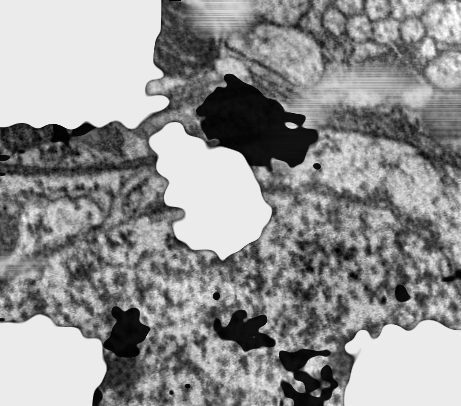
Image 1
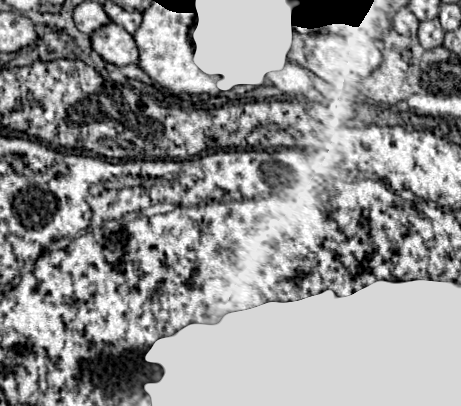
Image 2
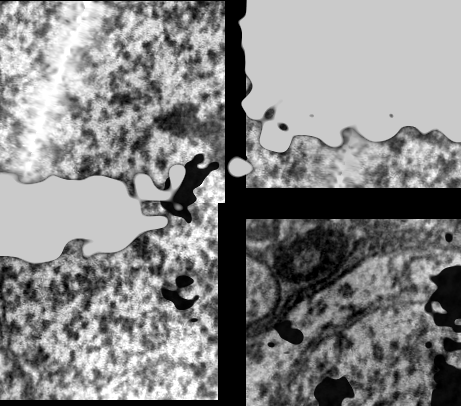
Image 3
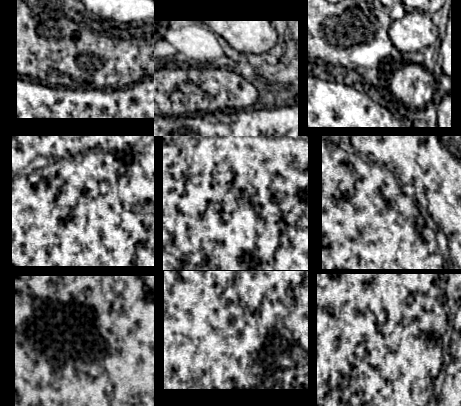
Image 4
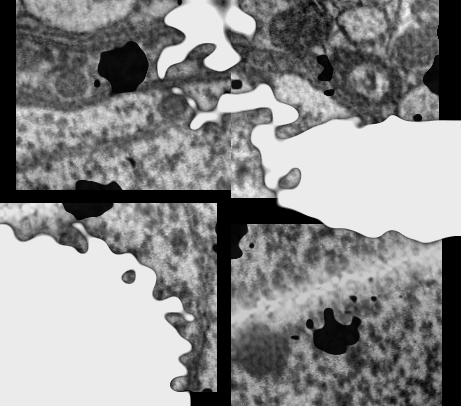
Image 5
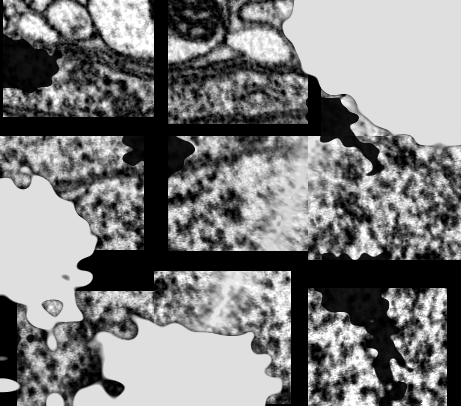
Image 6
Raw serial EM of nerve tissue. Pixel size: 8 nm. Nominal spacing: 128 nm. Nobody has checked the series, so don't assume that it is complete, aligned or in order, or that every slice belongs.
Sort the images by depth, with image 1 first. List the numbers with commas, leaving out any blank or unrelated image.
1, 2, 4, 6, 5, 3

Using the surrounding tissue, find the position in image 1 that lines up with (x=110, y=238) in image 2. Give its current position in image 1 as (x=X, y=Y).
(x=72, y=249)

